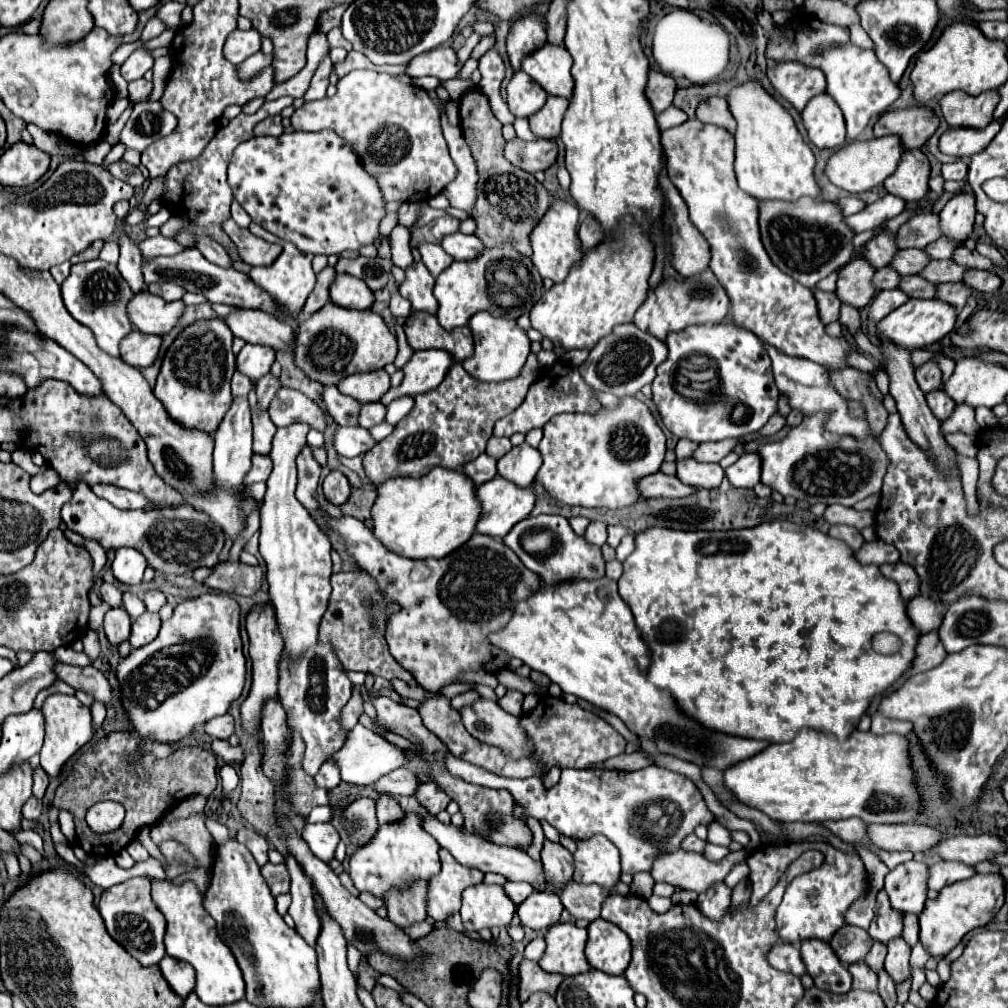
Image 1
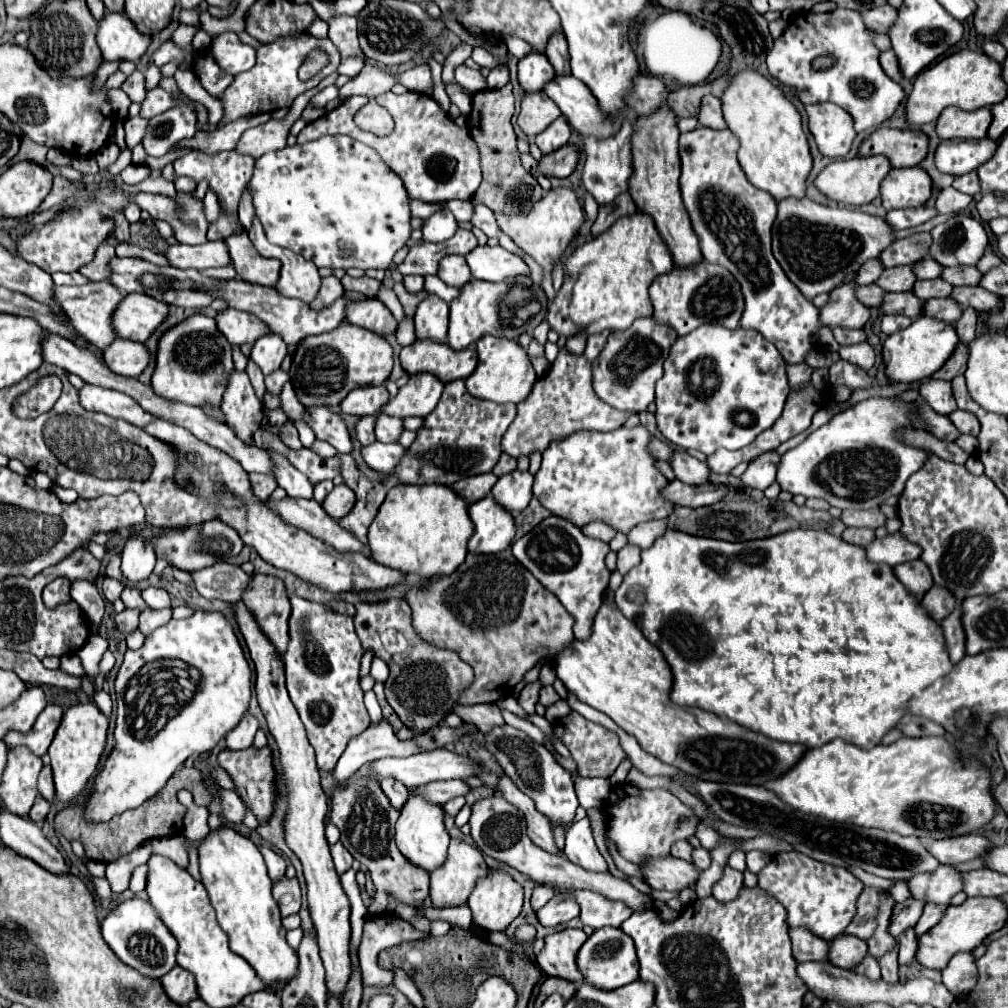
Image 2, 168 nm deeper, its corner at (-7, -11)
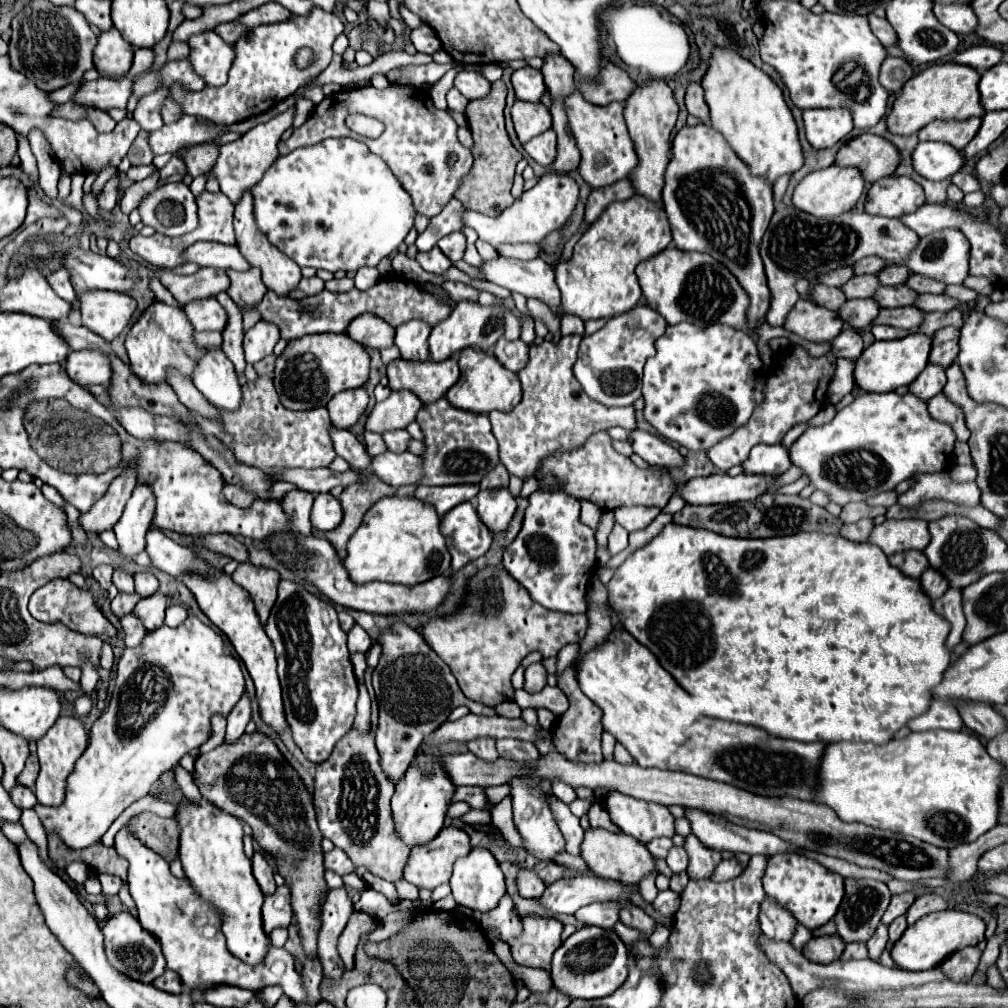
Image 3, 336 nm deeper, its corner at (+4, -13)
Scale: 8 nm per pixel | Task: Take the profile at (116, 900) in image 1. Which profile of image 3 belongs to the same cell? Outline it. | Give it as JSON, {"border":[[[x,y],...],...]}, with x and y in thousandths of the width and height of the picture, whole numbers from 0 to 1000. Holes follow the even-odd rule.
{"border":[[[117,905],[115,909],[107,911],[105,917],[101,919],[101,925],[103,925],[103,940],[105,940],[107,954],[121,966],[149,976],[153,970],[157,970],[163,964],[165,954],[163,954],[163,948],[161,948],[155,929],[149,927],[147,923],[143,923],[131,907]]]}

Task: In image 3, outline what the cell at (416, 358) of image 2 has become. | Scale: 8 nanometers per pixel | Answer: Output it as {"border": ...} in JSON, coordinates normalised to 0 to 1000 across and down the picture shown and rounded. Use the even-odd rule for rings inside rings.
{"border":[[[395,355],[385,361],[385,385],[409,389],[421,403],[437,397],[454,379],[454,373],[452,355],[444,355],[442,359],[423,357],[417,361],[405,361],[405,357]]]}

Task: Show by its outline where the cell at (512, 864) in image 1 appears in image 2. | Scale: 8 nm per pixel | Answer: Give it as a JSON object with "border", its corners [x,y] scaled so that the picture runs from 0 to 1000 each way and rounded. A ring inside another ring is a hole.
{"border":[[[531,875],[531,879],[543,879],[547,881],[551,887],[564,887],[570,891],[570,895],[576,901],[576,915],[586,919],[586,921],[598,921],[598,919],[610,919],[614,921],[618,917],[618,913],[624,911],[624,907],[628,905],[624,899],[620,899],[620,895],[614,893],[604,893],[598,887],[592,887],[588,883],[572,883],[572,881],[555,881],[549,877],[537,877]]]}

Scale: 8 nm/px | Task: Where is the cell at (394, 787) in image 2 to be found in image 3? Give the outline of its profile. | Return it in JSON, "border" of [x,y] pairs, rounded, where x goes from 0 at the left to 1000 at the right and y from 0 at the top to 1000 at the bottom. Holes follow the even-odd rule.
{"border":[[[393,617],[377,631],[377,639],[381,645],[369,671],[373,694],[381,698],[375,700],[377,710],[373,724],[373,742],[377,746],[381,766],[389,776],[393,776],[397,774],[397,770],[401,770],[403,762],[411,754],[417,736],[437,718],[440,718],[450,702],[464,700],[468,708],[478,710],[492,710],[492,704],[462,694],[444,659],[423,639],[423,635],[413,625],[405,623],[403,619]]]}

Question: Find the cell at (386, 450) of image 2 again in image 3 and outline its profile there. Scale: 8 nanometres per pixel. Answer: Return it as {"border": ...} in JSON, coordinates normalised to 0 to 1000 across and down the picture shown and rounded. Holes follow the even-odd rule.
{"border":[[[381,448],[373,454],[369,454],[369,468],[385,478],[387,482],[415,482],[419,476],[419,454],[411,452],[407,448],[391,450],[391,448]]]}

